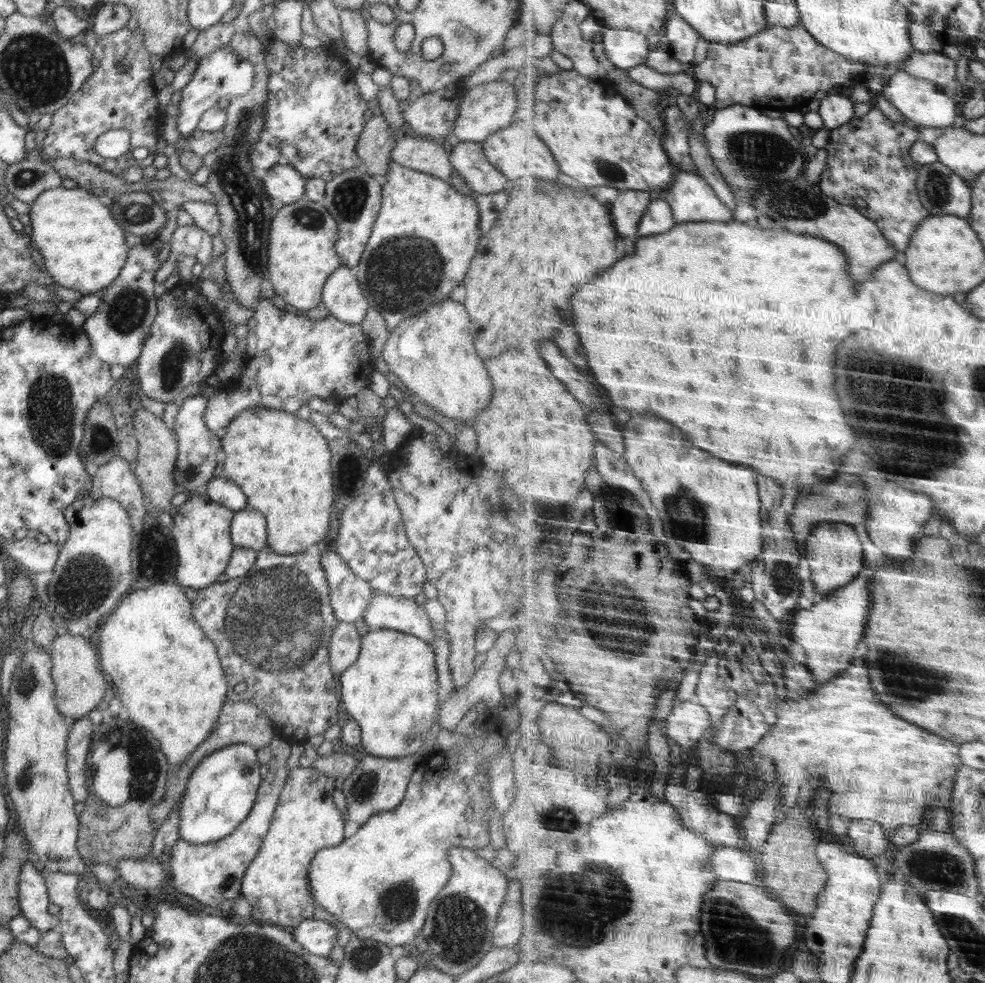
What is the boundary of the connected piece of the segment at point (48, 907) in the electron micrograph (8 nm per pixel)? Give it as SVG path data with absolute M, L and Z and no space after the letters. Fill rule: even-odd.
M34 859L21 866L18 888L19 907L24 918L40 931L56 930L59 913L49 901L44 874L36 868Z

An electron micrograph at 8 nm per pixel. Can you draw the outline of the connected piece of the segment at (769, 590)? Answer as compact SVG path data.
M786 495L782 504L775 506L765 515L764 552L762 552L757 561L749 567L753 573L751 579L756 598L780 621L793 619L801 610L802 582L804 582L804 578L800 576L802 556L793 526L789 521L798 501L799 499L793 499L793 497Z

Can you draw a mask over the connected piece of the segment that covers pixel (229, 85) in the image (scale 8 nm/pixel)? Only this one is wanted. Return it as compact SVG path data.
M224 44L222 48L216 48L214 52L209 52L208 56L202 57L198 61L198 68L196 68L194 78L181 90L182 100L178 104L180 114L176 118L176 128L180 136L185 138L194 130L197 130L198 123L204 112L218 107L220 99L246 96L254 86L254 67L248 61L239 60L229 44Z

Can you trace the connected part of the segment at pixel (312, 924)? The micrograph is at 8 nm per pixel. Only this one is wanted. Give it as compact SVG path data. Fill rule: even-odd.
M312 918L297 924L293 937L304 950L316 956L328 957L336 944L336 934L338 929L332 923Z

